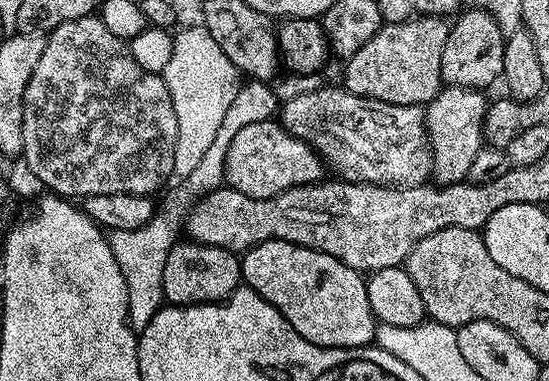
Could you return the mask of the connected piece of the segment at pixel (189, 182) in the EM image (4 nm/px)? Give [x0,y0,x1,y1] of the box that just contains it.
[107,80,279,331]

